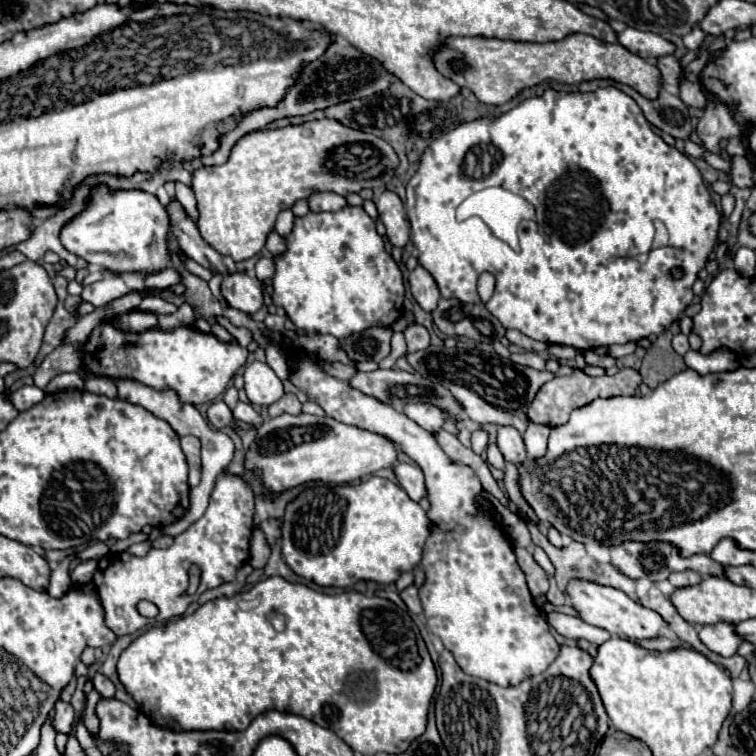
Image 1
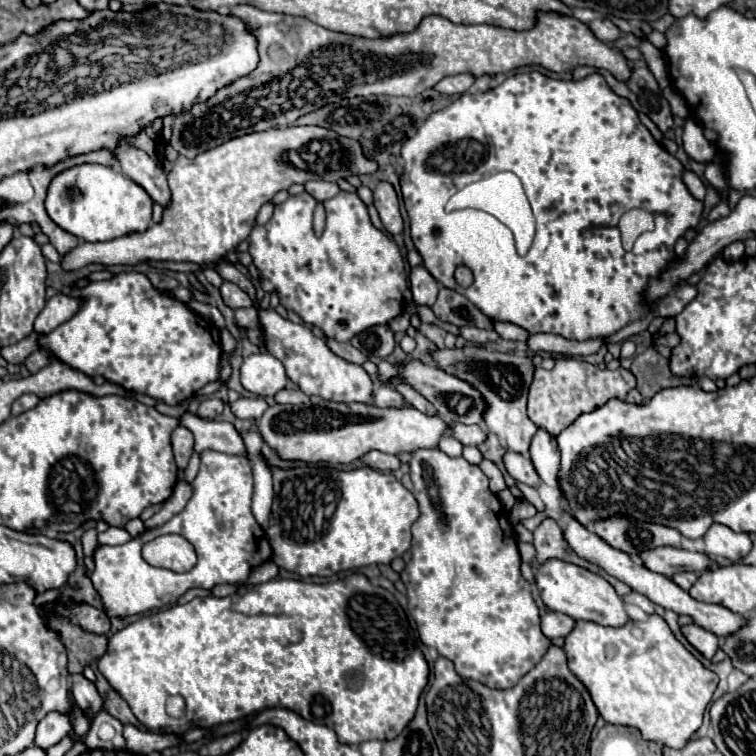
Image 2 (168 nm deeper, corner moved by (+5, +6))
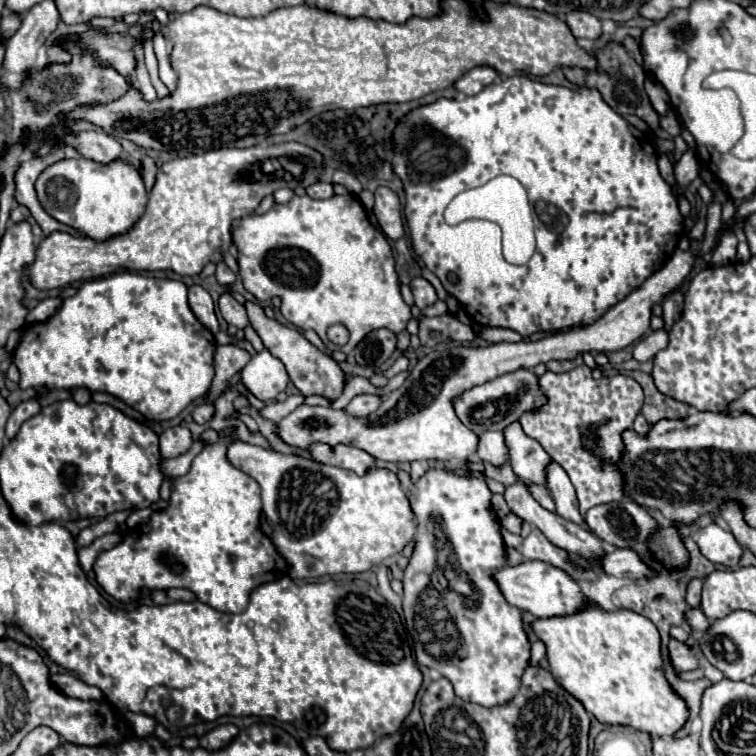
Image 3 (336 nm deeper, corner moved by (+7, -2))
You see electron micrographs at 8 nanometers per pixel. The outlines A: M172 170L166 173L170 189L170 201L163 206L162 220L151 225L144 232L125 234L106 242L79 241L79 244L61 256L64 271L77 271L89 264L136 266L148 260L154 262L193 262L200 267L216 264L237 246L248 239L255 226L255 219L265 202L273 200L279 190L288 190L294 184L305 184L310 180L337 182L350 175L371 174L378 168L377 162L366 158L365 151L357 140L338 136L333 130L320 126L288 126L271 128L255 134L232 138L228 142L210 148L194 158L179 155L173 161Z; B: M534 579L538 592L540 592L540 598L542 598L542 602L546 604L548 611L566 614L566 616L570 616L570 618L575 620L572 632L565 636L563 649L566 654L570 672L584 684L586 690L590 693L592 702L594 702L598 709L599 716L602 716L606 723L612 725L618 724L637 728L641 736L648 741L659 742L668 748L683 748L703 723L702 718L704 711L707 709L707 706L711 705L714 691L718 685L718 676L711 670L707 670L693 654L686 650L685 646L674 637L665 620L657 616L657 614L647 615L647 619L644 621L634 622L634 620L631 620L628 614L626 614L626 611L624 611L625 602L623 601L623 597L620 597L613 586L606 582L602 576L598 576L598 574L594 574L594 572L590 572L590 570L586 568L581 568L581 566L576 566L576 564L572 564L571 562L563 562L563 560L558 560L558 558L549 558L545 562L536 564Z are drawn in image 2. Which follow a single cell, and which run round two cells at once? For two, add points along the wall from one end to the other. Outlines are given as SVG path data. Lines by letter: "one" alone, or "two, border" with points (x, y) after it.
A: one
B: two, border (575, 620), (586, 619), (612, 626), (623, 625), (630, 620)

